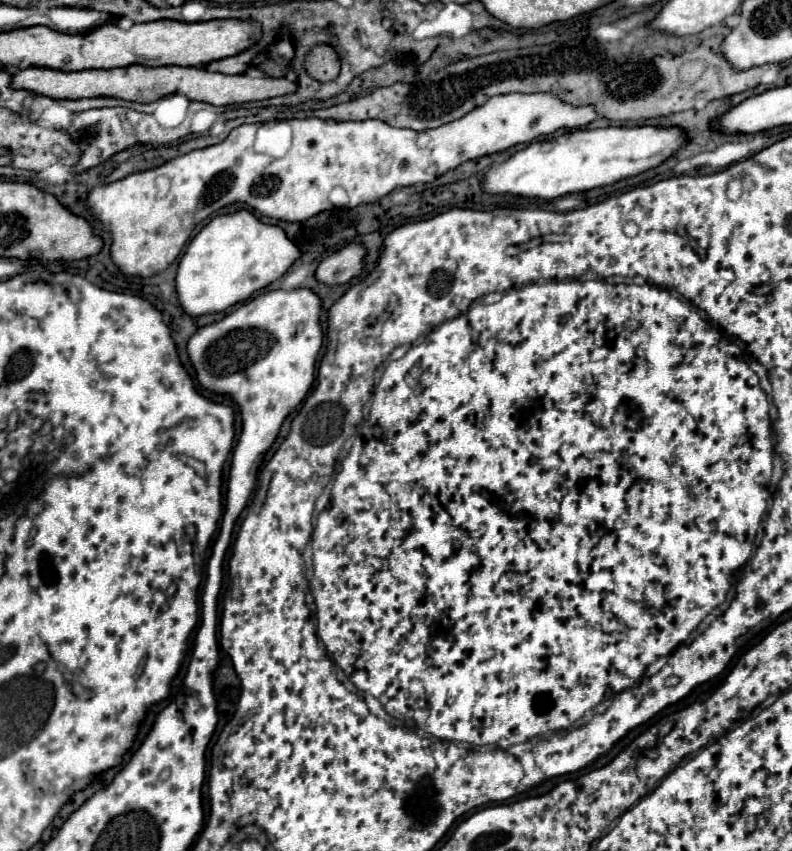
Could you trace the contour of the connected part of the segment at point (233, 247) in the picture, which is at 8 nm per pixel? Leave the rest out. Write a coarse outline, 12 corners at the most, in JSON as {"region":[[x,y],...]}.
{"region":[[247,210],[195,234],[175,278],[189,316],[281,278],[297,246]]}

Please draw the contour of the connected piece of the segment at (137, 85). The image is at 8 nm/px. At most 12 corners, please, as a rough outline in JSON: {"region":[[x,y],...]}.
{"region":[[161,66],[25,68],[13,88],[55,100],[167,94],[213,106],[297,92],[287,78]]}

